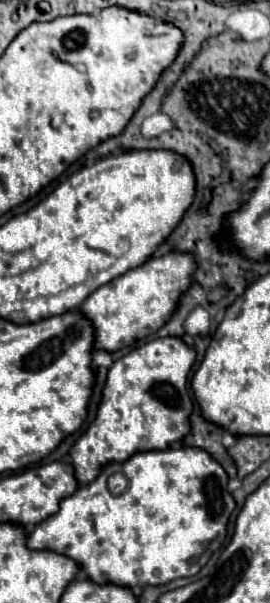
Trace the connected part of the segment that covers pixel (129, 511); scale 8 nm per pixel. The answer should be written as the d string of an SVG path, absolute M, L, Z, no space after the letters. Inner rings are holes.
M183 446L183 448L169 448L169 450L147 450L147 452L135 452L129 460L121 462L121 464L115 464L115 466L109 466L109 468L103 468L103 472L97 476L97 480L93 480L91 484L85 484L85 486L79 486L77 492L73 496L67 496L65 500L61 500L61 508L57 514L49 516L47 520L43 520L41 524L37 524L31 534L29 534L29 548L33 550L53 550L53 552L59 552L59 554L65 554L69 558L73 558L79 568L83 572L89 574L89 578L97 584L123 584L123 586L145 586L145 584L151 584L151 586L157 586L157 584L167 584L175 578L183 578L183 576L195 576L205 564L207 560L213 556L215 550L219 550L227 538L227 526L229 526L229 516L233 514L235 510L235 498L231 496L229 488L229 476L227 472L223 470L223 466L213 460L209 456L209 452L201 450L201 448L189 448L189 446ZM115 472L123 472L127 476L127 490L119 496L113 496L107 488L107 478Z

